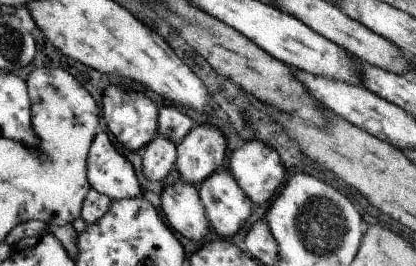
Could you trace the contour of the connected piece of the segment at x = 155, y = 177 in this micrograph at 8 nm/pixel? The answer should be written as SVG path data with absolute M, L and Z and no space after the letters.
M157 133L142 151L144 175L150 181L164 181L168 173L175 169L177 146L168 137Z

